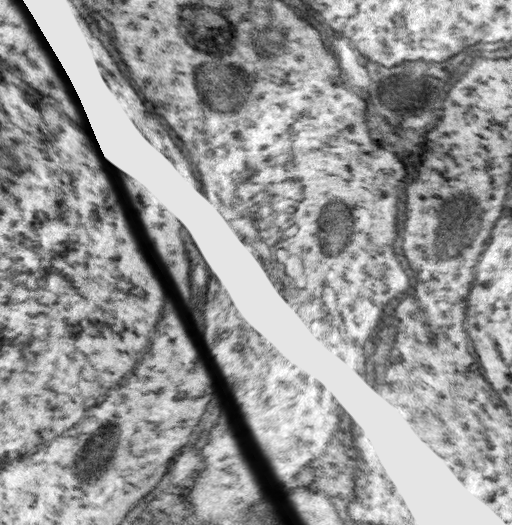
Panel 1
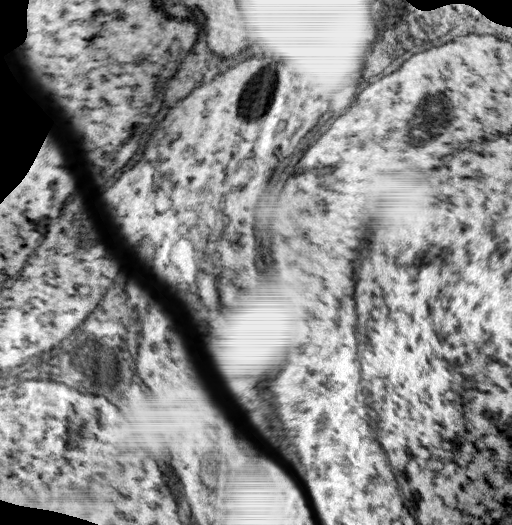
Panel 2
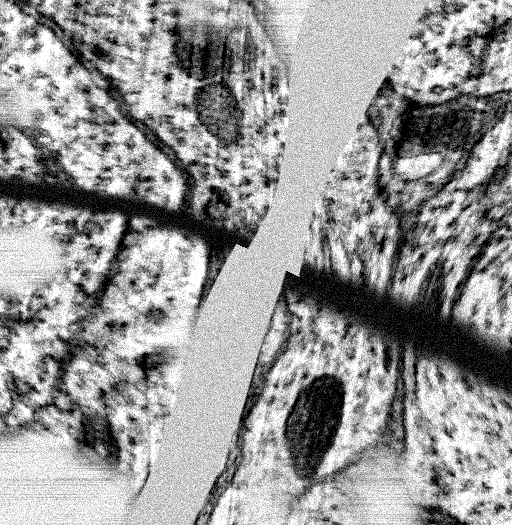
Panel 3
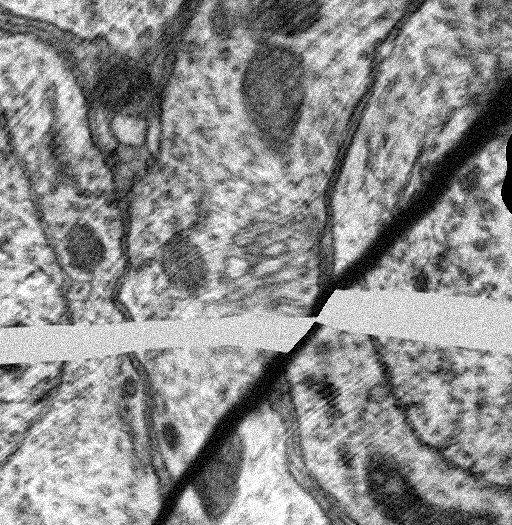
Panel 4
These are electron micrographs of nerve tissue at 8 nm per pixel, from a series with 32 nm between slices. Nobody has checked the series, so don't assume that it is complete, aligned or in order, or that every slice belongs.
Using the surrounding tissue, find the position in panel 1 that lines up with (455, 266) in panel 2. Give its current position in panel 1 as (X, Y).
(63, 323)

